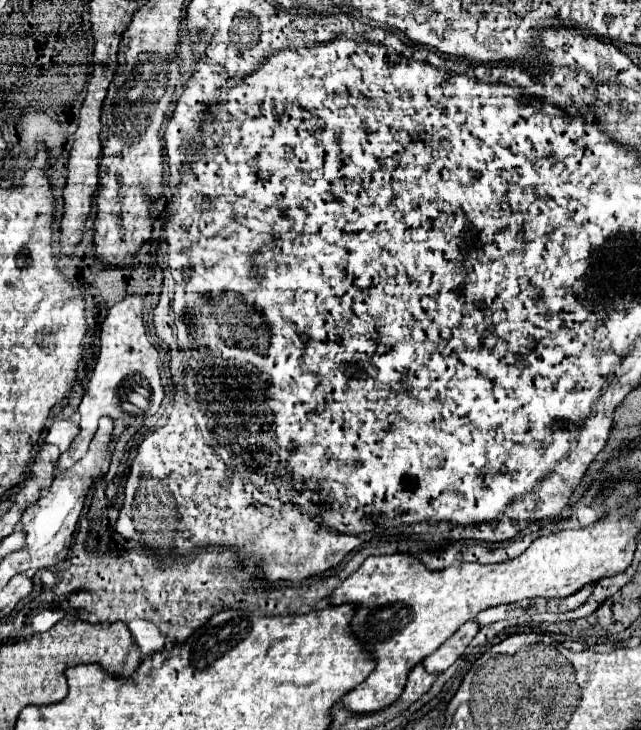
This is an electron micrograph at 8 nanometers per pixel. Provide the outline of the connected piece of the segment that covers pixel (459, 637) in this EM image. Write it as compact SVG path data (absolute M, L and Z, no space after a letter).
M468 620L434 654L430 654L422 662L422 666L430 674L442 674L442 672L446 672L462 656L464 648L470 644L470 640L476 636L476 632L478 632L478 624L474 620Z

